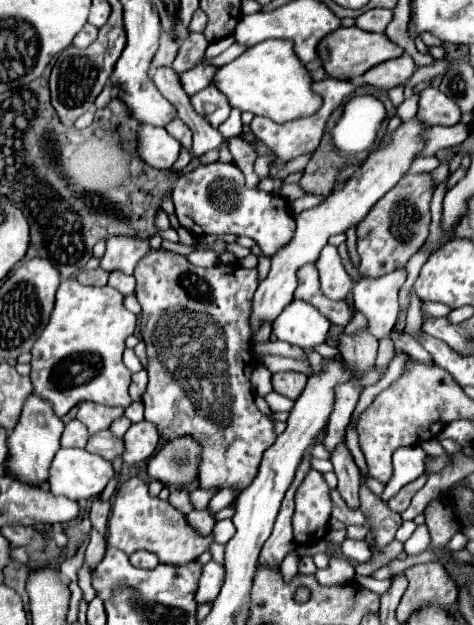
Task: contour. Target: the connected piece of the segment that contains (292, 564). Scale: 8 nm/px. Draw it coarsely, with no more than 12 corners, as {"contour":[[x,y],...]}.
{"contour":[[296,552],[284,558],[280,566],[284,582],[296,576],[298,558]]}

